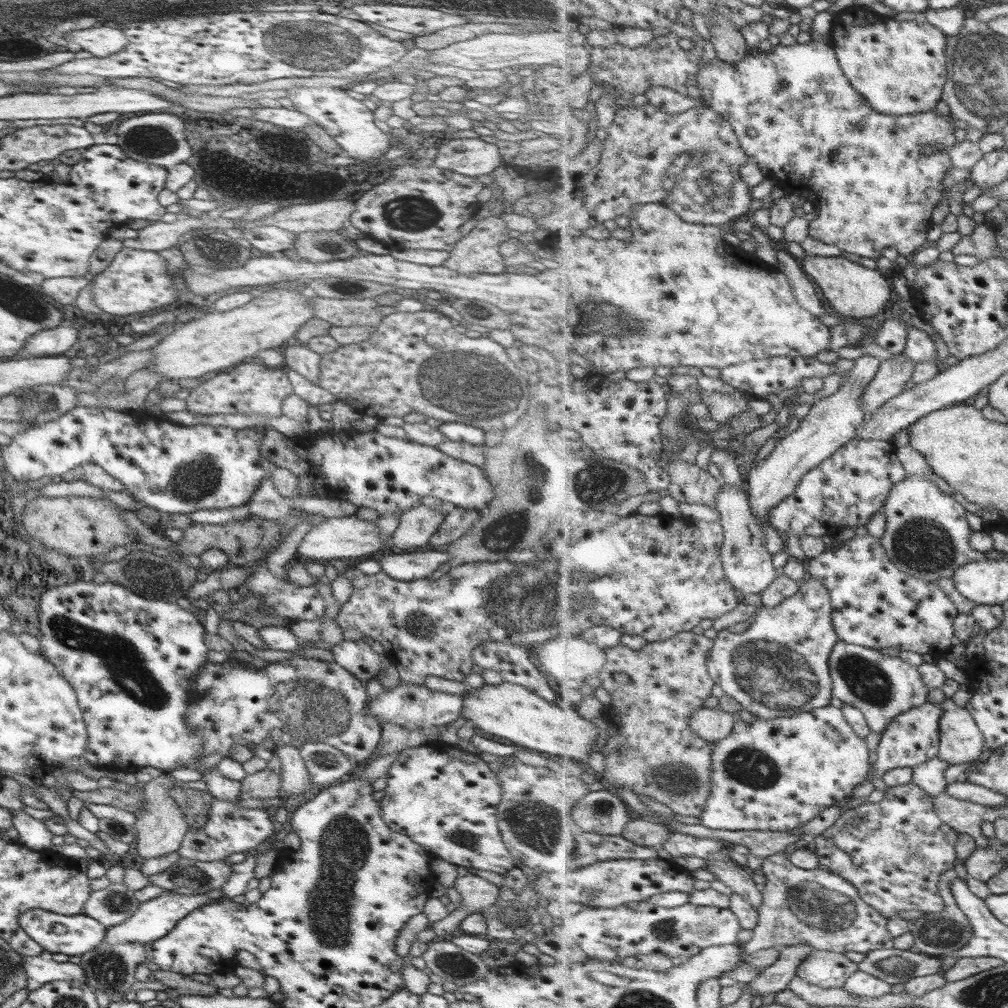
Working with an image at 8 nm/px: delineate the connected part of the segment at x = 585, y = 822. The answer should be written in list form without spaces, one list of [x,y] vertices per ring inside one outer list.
[[[596,781],[589,794],[574,806],[572,817],[587,832],[622,835],[635,816],[619,795]]]

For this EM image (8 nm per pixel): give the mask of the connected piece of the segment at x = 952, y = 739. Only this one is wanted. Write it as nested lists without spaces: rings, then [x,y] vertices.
[[[950,698],[942,702],[939,757],[951,764],[977,760],[985,746],[985,736],[965,707],[957,706]]]

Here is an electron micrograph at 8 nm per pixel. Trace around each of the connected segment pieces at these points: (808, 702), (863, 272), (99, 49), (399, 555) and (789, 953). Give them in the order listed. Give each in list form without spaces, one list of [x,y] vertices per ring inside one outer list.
[[[809,578],[795,596],[787,598],[776,608],[761,607],[746,631],[739,634],[731,630],[719,631],[708,656],[707,668],[714,683],[756,717],[791,717],[804,710],[831,705],[834,680],[830,657],[840,638],[834,628],[834,605],[831,604],[830,593],[821,580]]]
[[[809,256],[803,258],[801,263],[803,270],[823,290],[834,310],[841,314],[842,320],[855,319],[863,322],[865,318],[888,310],[893,292],[889,280],[881,276],[878,269],[866,268],[858,262],[835,256]]]
[[[85,28],[77,32],[68,32],[66,39],[81,47],[82,53],[95,58],[105,58],[110,54],[121,52],[128,43],[122,30],[115,28]]]
[[[386,550],[379,562],[381,571],[391,579],[411,581],[428,579],[433,570],[445,561],[450,561],[450,556],[445,551]]]
[[[794,944],[780,949],[781,956],[775,964],[763,969],[759,978],[746,986],[755,996],[765,996],[771,992],[787,990],[789,983],[796,977],[797,969],[804,958],[813,952],[810,944]]]

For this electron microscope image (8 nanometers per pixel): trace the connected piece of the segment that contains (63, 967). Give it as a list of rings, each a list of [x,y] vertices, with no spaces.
[[[46,955],[22,956],[22,967],[27,975],[26,988],[29,991],[42,984],[59,980],[79,980],[84,982],[82,968],[71,962],[56,962]]]

